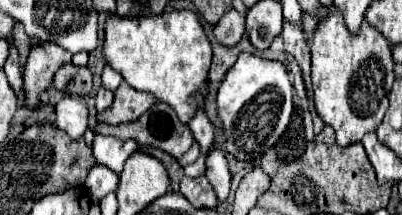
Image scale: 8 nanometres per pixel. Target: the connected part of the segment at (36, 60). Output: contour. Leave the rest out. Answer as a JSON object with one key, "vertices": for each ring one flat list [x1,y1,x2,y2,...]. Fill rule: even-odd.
{"vertices":[[38,44,30,50,28,62,24,66,24,92,26,104,36,108,40,104,38,94,52,84,52,76,62,64,68,64,72,54,58,44]]}

